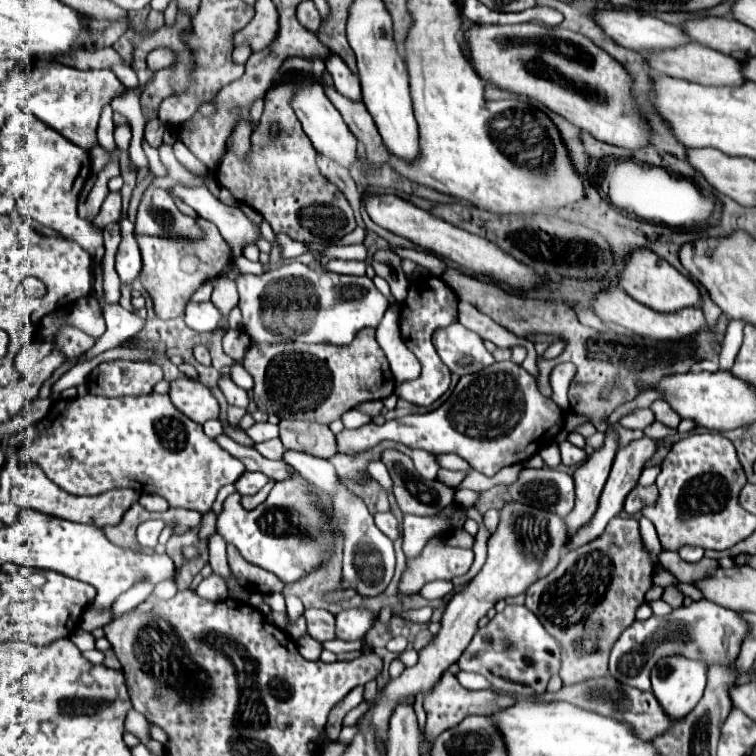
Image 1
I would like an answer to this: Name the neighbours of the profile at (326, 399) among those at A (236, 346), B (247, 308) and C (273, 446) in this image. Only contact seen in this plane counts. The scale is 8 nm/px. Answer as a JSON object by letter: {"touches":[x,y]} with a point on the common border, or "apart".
{"A":{"touches":[245,352]},"B":{"touches":[315,343]},"C":"apart"}

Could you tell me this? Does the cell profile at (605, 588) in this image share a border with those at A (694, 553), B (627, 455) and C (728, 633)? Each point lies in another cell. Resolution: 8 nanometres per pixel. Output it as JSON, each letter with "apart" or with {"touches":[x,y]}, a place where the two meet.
{"A":"apart","B":{"touches":[596,537]},"C":{"touches":[614,643]}}

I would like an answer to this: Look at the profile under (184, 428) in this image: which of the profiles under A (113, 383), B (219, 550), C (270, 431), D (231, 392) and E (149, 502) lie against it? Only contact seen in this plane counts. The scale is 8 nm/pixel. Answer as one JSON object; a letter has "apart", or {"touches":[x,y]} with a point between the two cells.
{"A":{"touches":[119,396]},"B":"apart","C":"apart","D":"apart","E":{"touches":[157,495]}}

